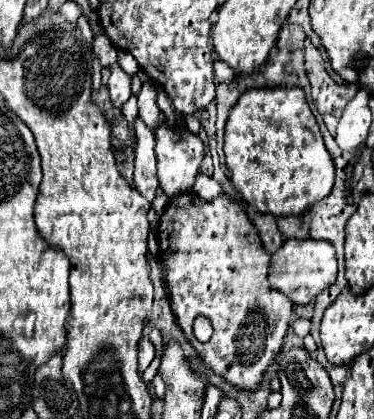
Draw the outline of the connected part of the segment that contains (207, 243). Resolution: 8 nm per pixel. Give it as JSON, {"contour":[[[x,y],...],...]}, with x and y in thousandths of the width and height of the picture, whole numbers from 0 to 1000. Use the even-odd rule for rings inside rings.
{"contour":[[[516,461],[463,470],[425,523],[420,570],[425,618],[447,637],[441,675],[452,685],[452,723],[468,747],[473,776],[489,785],[495,804],[527,833],[537,857],[580,895],[602,900],[639,928],[682,928],[703,900],[703,885],[751,838],[789,728],[773,709],[719,680],[714,647],[725,609],[698,589],[687,547],[655,513],[634,470],[607,461],[591,461],[564,480],[521,475]],[[527,752],[548,752],[570,771],[570,804],[559,819],[532,819],[516,800],[516,766]]]}

